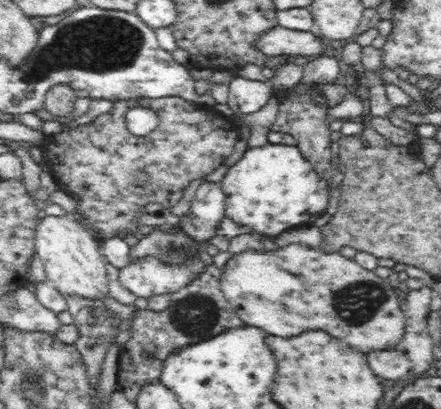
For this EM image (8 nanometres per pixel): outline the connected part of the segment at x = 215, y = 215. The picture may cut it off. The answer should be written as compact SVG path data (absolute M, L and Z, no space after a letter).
M202 183L194 193L188 213L179 218L178 224L190 239L211 249L207 242L218 236L216 230L226 217L222 187L219 183Z

